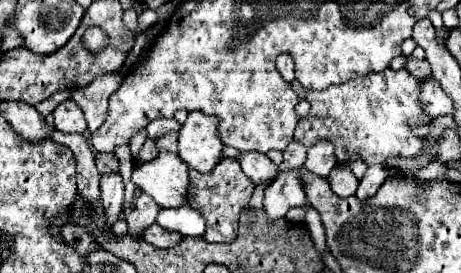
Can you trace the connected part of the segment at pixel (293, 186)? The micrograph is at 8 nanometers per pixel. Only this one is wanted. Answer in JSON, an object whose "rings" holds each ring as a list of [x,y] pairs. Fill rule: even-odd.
{"rings":[[[282,171],[272,185],[264,191],[264,213],[266,219],[272,223],[288,213],[292,207],[306,207],[306,197],[304,197],[304,187],[298,181],[296,171]]]}

